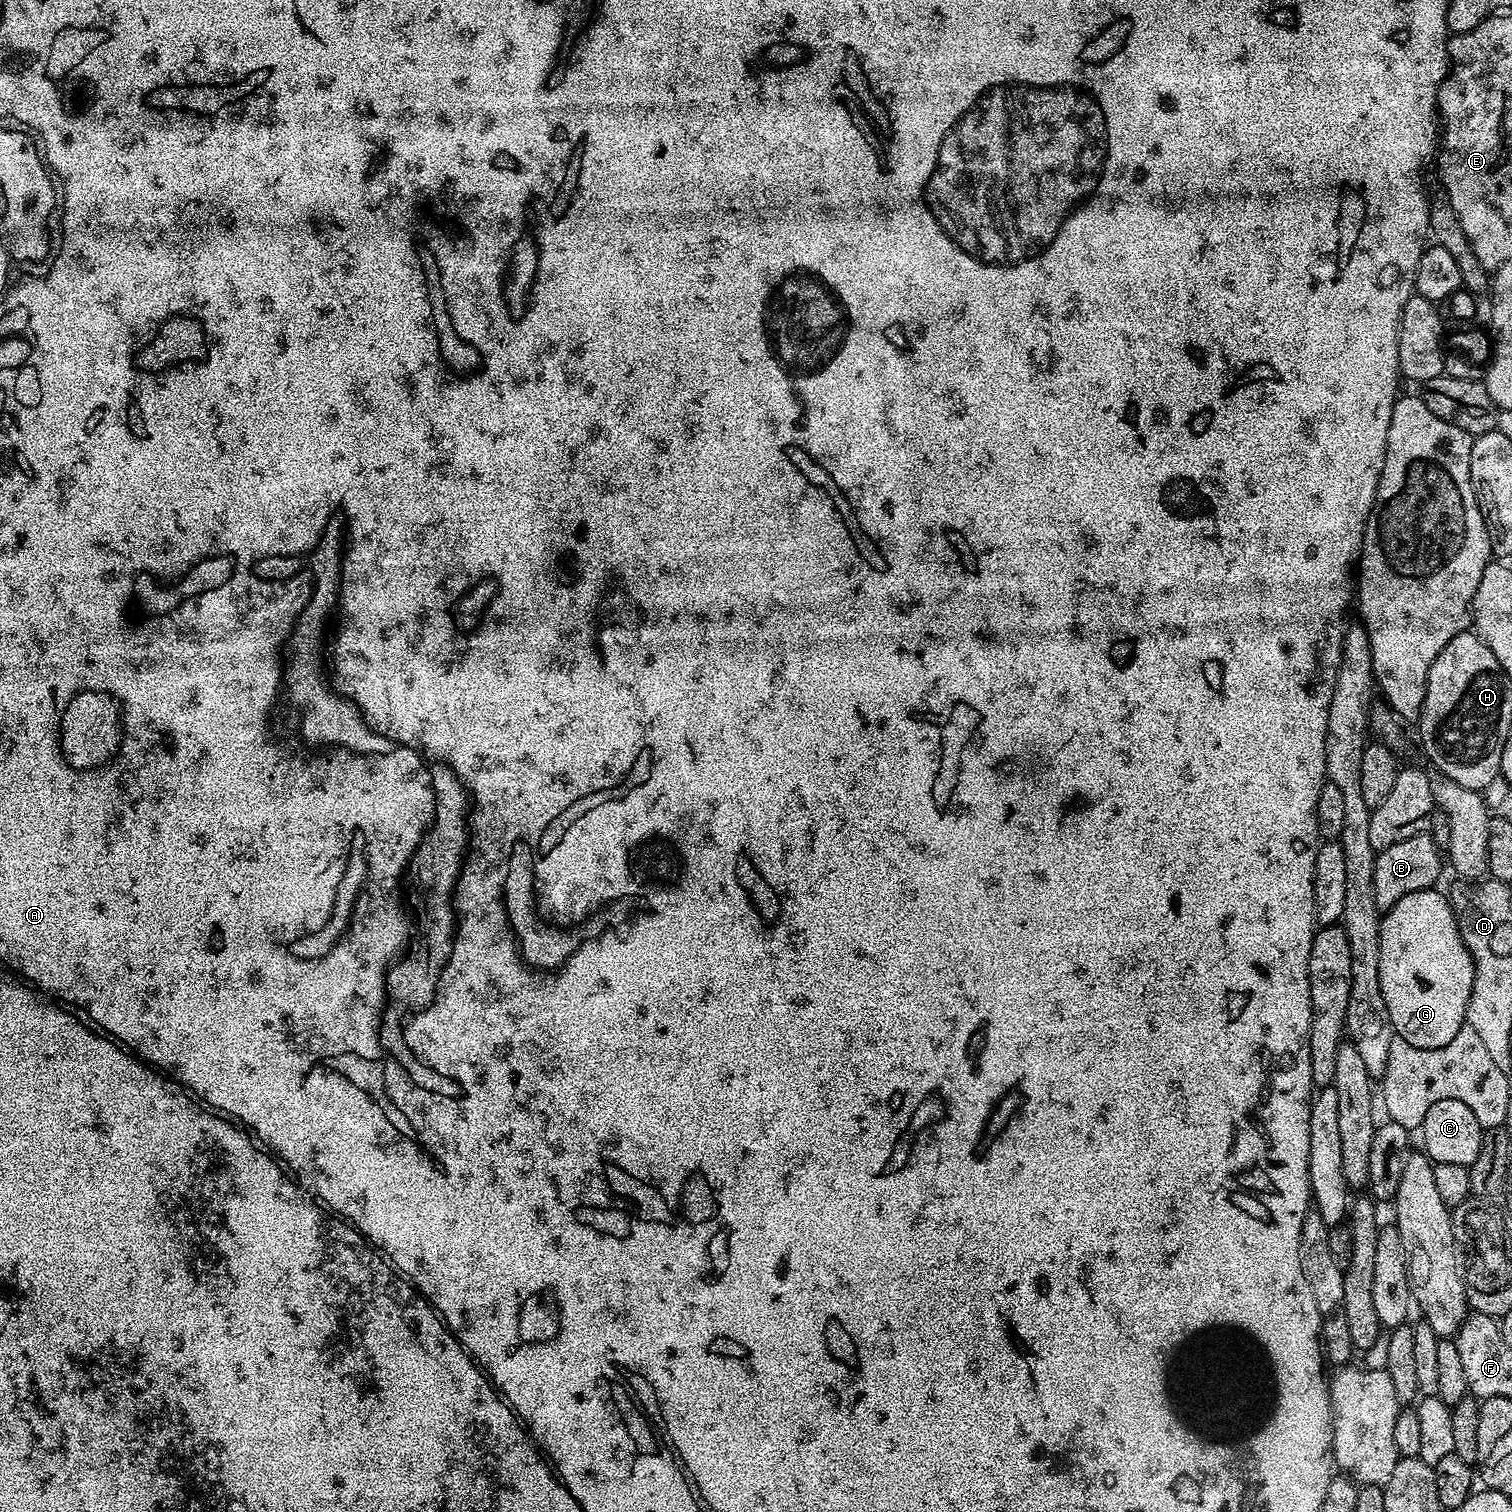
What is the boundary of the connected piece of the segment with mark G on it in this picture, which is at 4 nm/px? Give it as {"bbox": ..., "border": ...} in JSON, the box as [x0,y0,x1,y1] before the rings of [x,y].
{"bbox":[1380,888,1476,1048],"border":[[[1427,888],[1406,898],[1398,898],[1392,908],[1383,913],[1380,922],[1380,985],[1386,1010],[1390,1014],[1392,1031],[1410,1046],[1441,1048],[1458,1034],[1466,1022],[1470,990],[1476,981],[1476,967],[1472,955],[1460,937],[1456,925],[1458,912],[1452,901],[1436,888]]]}

